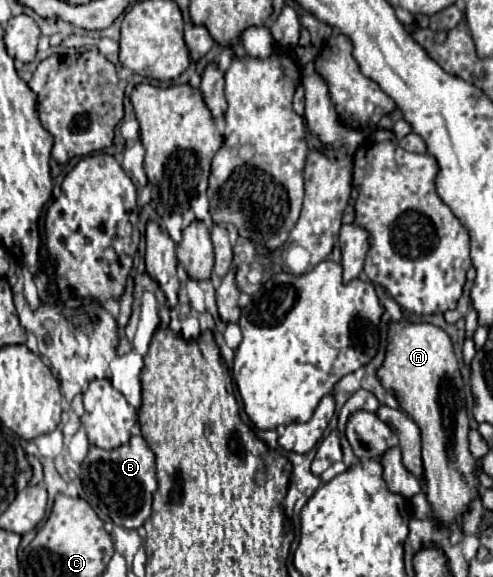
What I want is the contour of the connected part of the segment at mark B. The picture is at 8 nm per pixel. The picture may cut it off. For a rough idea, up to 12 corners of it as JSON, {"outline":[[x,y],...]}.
{"outline":[[142,437],[104,451],[88,471],[110,519],[138,529],[156,491]]}

